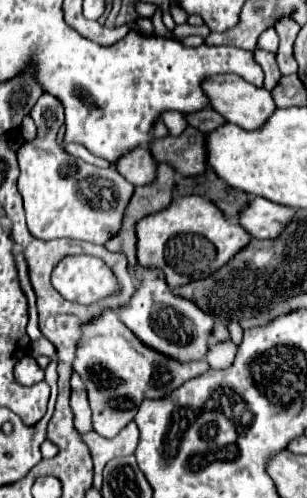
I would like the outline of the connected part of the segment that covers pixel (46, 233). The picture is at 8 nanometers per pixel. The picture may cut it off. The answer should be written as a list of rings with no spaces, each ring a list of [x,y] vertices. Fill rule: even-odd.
[[[37,127],[37,137],[31,141],[23,141],[17,147],[17,163],[19,163],[19,193],[23,197],[26,223],[37,239],[75,239],[89,241],[95,245],[103,245],[109,237],[113,237],[121,227],[121,215],[127,207],[129,195],[133,195],[133,185],[127,183],[115,169],[99,169],[83,159],[77,159],[65,151],[63,145],[57,143],[57,133],[61,127]]]

